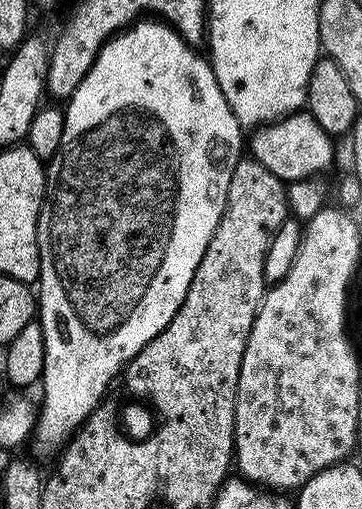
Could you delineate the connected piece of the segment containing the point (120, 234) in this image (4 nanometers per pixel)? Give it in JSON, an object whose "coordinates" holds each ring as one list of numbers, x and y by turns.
{"coordinates":[[141,18,126,30,121,30,103,44,99,51,97,59,85,78,81,80,80,86,74,91,71,97,68,97,64,107,65,129,62,134,62,146,59,155,59,177,54,177,53,187,49,192,49,203,45,208,45,219,42,221,39,229,39,278,37,281,37,322,43,328,43,337,45,338,45,362,43,363,43,374,41,377,41,385,43,384,43,404,38,409,39,421,35,423,35,434,33,444,36,444,43,452,58,453,60,449,67,444,72,436,82,428,83,423,90,418,92,412,100,407,103,395,107,392,107,387,111,384,111,379,115,375,122,373,126,365,131,363,132,358,140,352,146,344,153,338,157,338,157,334,161,330,165,330,165,326,169,326,169,322,177,314,177,310,183,304,183,299,187,296,189,286,193,282,193,274,197,274,197,266,201,262,201,258,205,254,205,250,209,246,209,242,213,238,213,234,217,230,217,222,221,218,221,214,225,210,225,202,229,194,229,178,233,178,233,170,237,166,237,162,245,152,245,129,242,124,237,122,237,118,233,114,233,110,229,106,229,102,225,102,225,94,221,94,221,86,217,86,217,78,215,71,211,69,208,57,206,55,198,56,196,49,188,44,174,28,163,22,154,22,150,24,150,19]]}

